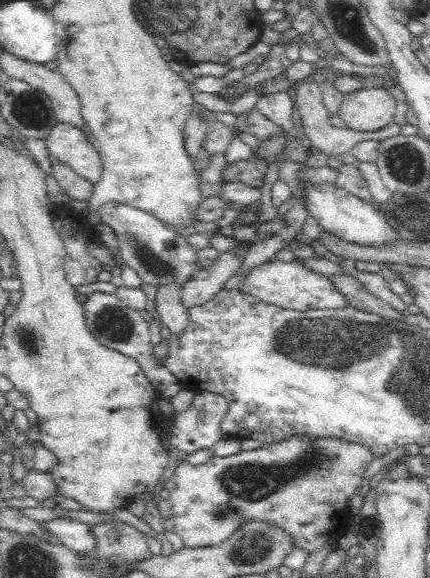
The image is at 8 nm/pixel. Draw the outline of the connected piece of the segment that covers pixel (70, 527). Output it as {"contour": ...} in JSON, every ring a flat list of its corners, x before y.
{"contour":[[55,518,51,521,39,522,42,531,48,537,55,537,60,543,74,552,91,551,95,548,94,536,88,524,73,518]]}

